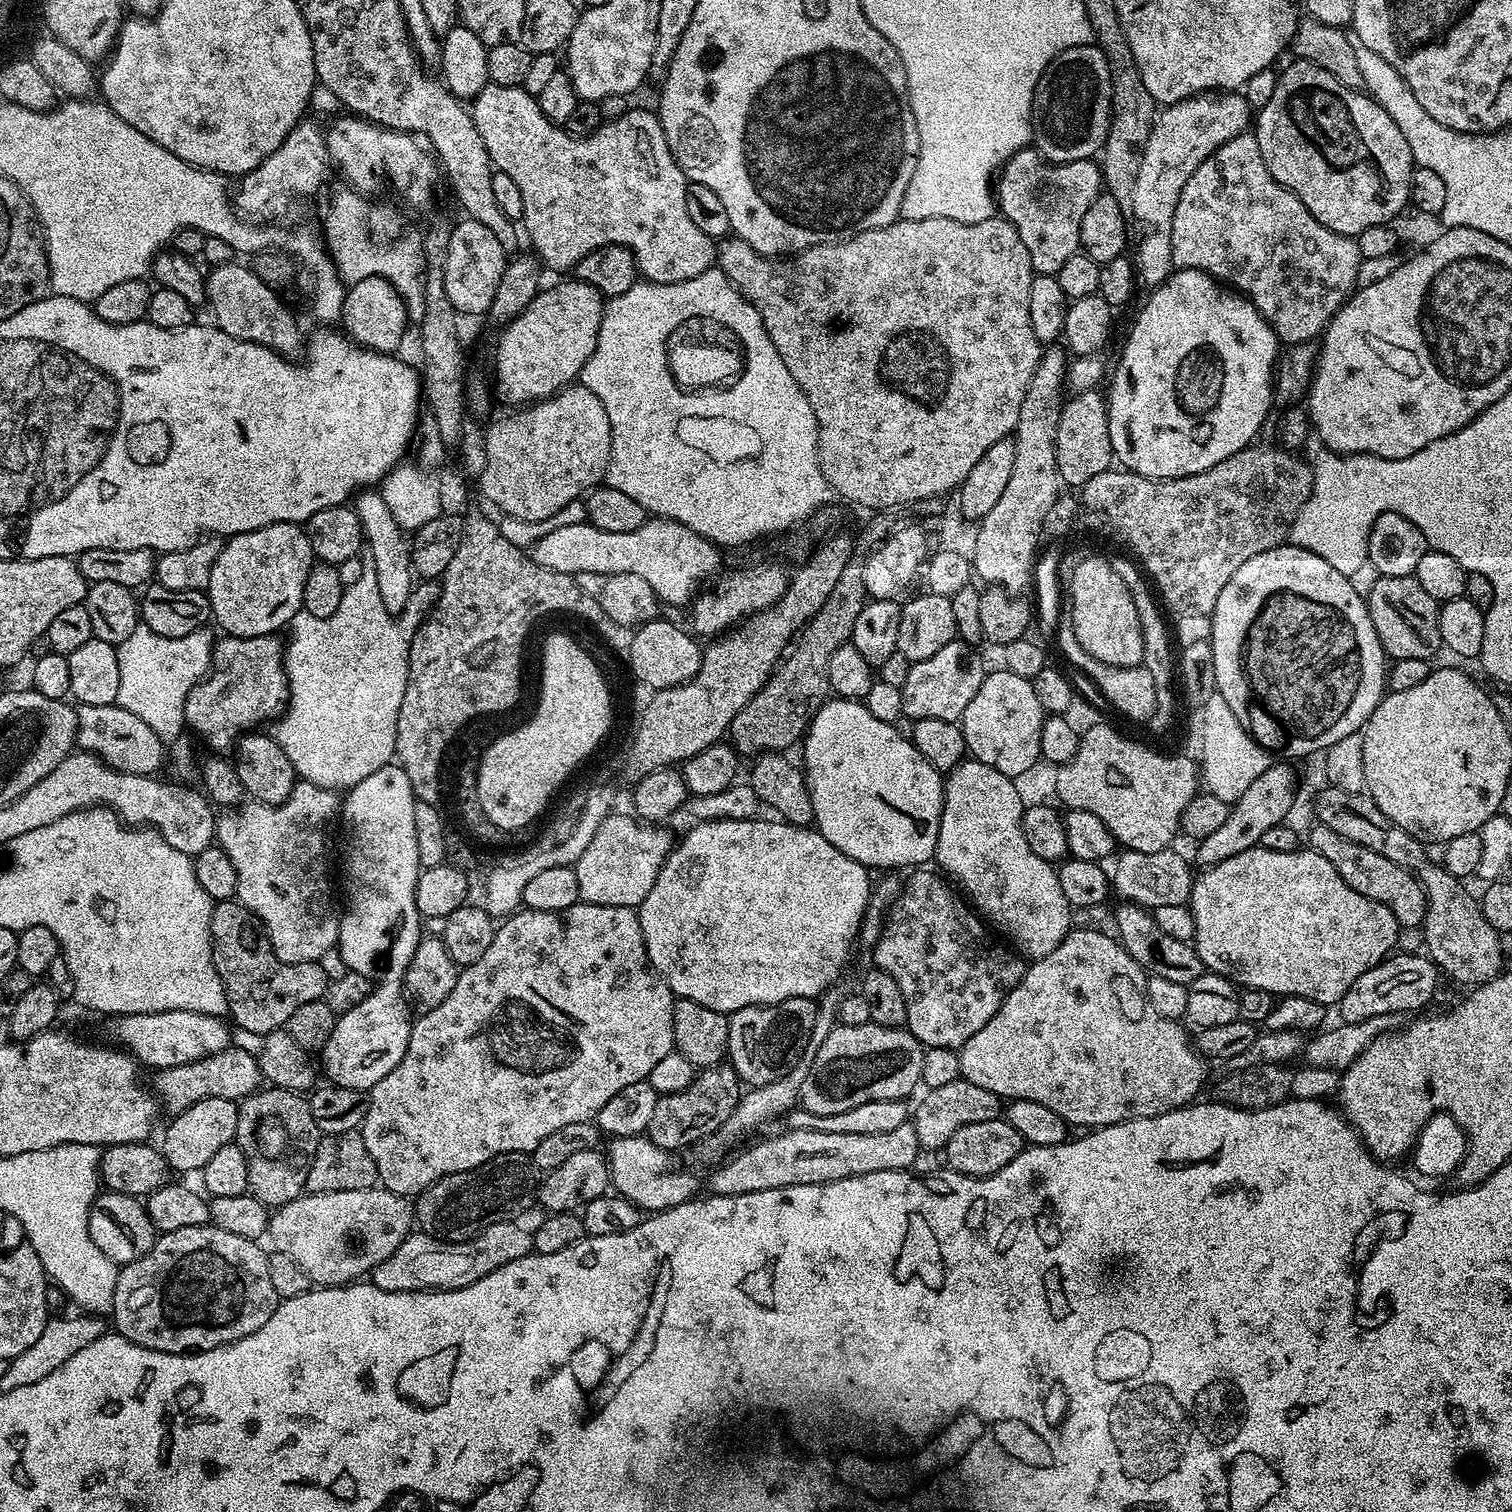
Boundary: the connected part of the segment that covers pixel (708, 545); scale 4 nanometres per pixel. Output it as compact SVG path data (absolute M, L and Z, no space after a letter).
M648 518L638 530L625 532L598 530L587 522L559 527L539 538L530 548L530 555L538 566L573 578L578 574L638 574L665 605L687 605L701 591L700 583L711 581L721 571L722 552L702 534L690 530L690 526Z

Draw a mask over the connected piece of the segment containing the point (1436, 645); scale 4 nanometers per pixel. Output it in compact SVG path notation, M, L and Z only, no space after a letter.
M1415 575L1410 576L1381 576L1375 577L1372 589L1366 592L1368 613L1370 622L1374 622L1374 630L1380 639L1380 645L1384 647L1385 657L1395 662L1402 658L1422 658L1431 661L1436 651L1441 651L1440 631L1438 630L1438 618L1440 617L1440 604L1417 582Z

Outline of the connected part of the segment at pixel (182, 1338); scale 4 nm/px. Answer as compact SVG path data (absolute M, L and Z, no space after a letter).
M211 1223L202 1226L186 1226L182 1230L174 1230L157 1235L154 1246L144 1256L140 1256L134 1262L123 1265L117 1274L117 1285L114 1286L113 1306L110 1311L110 1319L116 1323L115 1331L125 1336L130 1342L134 1342L143 1348L158 1350L159 1352L183 1352L185 1354L195 1350L205 1352L211 1348L217 1348L223 1344L233 1344L235 1340L246 1338L254 1334L266 1322L270 1322L270 1314L279 1306L282 1297L274 1290L270 1278L270 1266L268 1265L269 1253L260 1249L261 1245L254 1240L247 1240L238 1234L230 1234L230 1230L222 1230Z

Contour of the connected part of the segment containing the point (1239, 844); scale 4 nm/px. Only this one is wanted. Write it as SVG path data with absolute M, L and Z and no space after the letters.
M1273 762L1269 768L1262 770L1246 794L1238 798L1235 804L1231 805L1226 822L1222 827L1214 830L1210 838L1199 841L1196 856L1201 860L1201 865L1211 866L1222 862L1226 858L1234 858L1234 854L1242 854L1242 850L1250 850L1259 845L1262 834L1270 830L1270 826L1278 826L1285 823L1289 818L1288 811L1296 800L1296 772L1288 762Z

